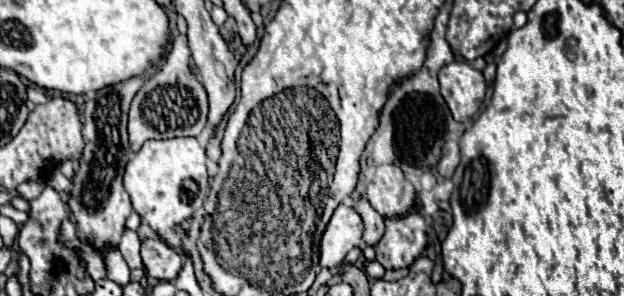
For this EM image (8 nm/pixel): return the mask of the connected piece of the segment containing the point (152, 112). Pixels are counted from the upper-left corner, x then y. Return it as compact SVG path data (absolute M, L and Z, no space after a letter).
M178 36L172 42L172 50L160 70L150 76L132 100L128 113L129 146L138 152L140 146L150 138L176 138L176 136L198 136L206 126L208 96L204 86L190 70L190 48L186 36Z

